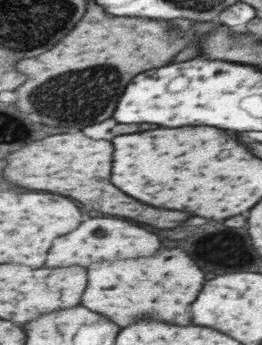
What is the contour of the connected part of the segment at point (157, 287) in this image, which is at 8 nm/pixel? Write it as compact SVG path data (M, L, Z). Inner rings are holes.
M161 249L153 257L94 261L87 268L88 284L80 305L109 317L119 327L131 325L141 317L153 317L175 325L189 325L189 305L205 285L203 271L181 249ZM115 285L115 287L113 287Z

